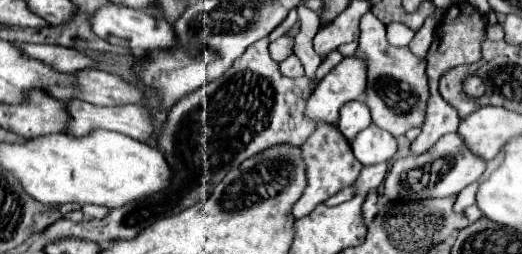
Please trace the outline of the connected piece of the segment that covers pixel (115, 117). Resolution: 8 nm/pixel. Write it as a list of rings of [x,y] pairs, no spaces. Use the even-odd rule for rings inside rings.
[[[80,99],[68,101],[70,113],[70,135],[88,135],[94,129],[108,129],[124,133],[132,139],[146,141],[154,133],[154,123],[150,111],[140,105],[122,105],[122,107],[100,107]]]

